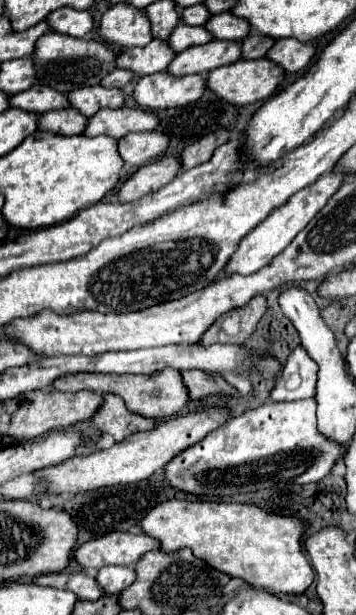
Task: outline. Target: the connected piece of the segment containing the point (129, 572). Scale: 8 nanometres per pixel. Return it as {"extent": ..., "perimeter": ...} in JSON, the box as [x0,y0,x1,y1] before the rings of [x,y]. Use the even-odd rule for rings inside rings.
{"extent":[97,566,135,594],"perimeter":[[[103,566],[97,572],[97,582],[105,594],[121,594],[131,582],[135,582],[135,568],[131,566]]]}

